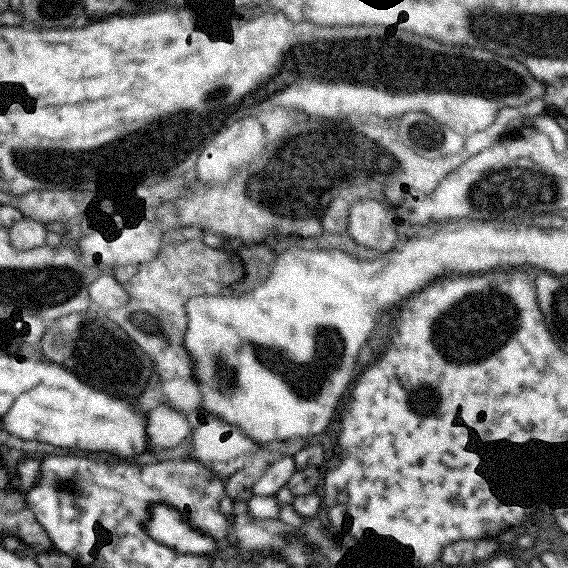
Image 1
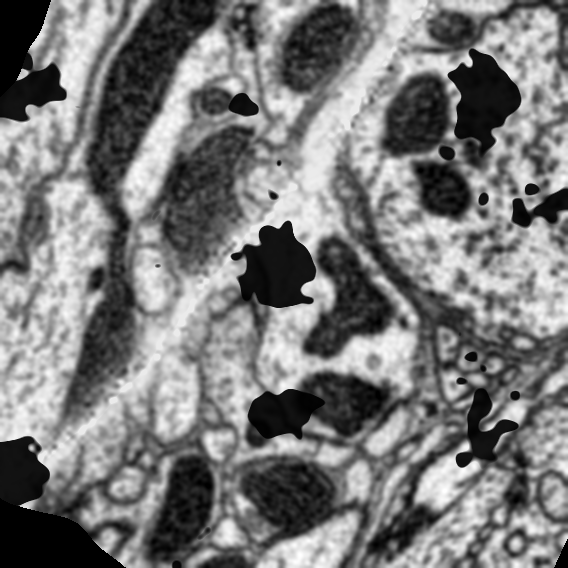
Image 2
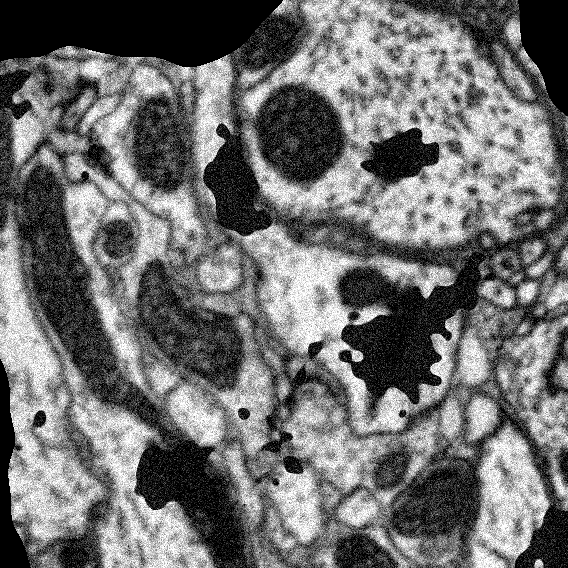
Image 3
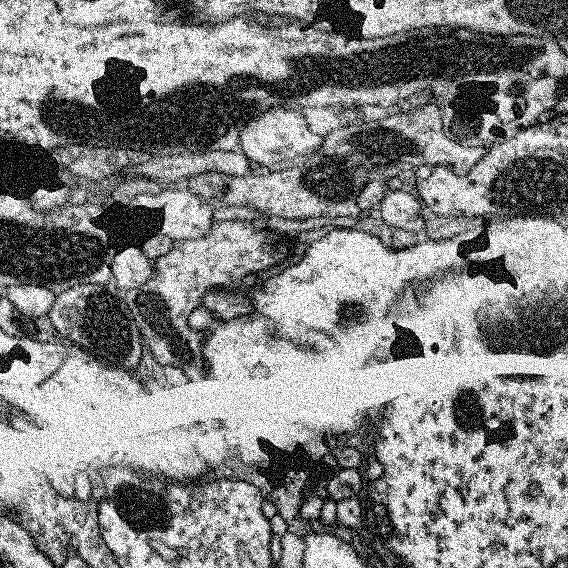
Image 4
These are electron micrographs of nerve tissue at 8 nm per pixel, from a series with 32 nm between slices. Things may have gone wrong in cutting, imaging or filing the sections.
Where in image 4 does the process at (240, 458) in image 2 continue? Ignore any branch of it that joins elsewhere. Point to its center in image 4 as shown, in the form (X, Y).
(231, 253)

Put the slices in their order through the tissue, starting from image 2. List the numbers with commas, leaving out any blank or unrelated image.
2, 1, 3, 4

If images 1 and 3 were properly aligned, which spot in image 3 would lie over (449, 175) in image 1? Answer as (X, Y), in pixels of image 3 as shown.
(150, 208)

